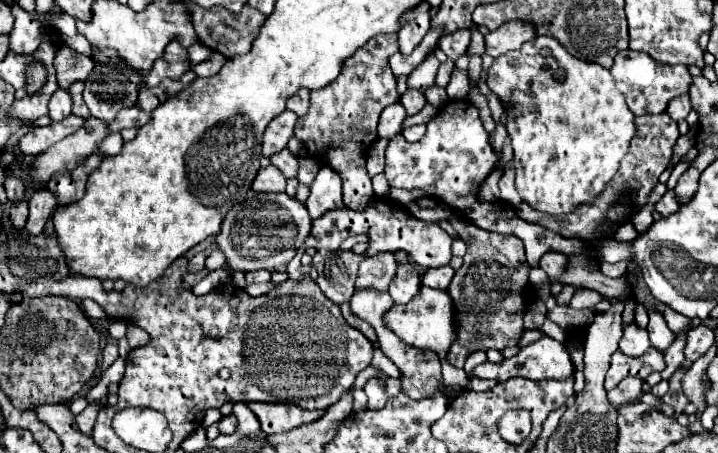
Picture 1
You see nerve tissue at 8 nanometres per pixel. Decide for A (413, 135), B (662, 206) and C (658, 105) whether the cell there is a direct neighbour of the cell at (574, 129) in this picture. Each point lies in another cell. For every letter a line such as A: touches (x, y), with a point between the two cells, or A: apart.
A: apart
B: apart
C: touches (622, 94)

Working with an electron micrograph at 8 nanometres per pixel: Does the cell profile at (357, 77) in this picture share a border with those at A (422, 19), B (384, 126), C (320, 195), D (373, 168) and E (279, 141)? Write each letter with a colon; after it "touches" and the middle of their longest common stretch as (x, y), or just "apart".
A: touches (398, 41)
B: touches (379, 116)
C: touches (340, 178)
D: touches (366, 159)
E: touches (294, 127)

